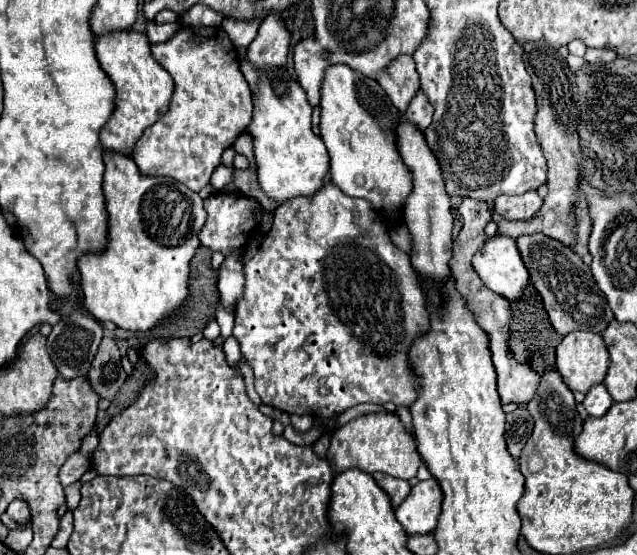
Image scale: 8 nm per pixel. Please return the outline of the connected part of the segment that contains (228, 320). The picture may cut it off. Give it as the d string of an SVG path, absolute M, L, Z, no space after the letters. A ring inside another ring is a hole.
M218 305L218 311L216 311L216 321L222 329L222 339L226 341L230 335L232 335L232 327L234 327L234 313L232 311L226 311Z

